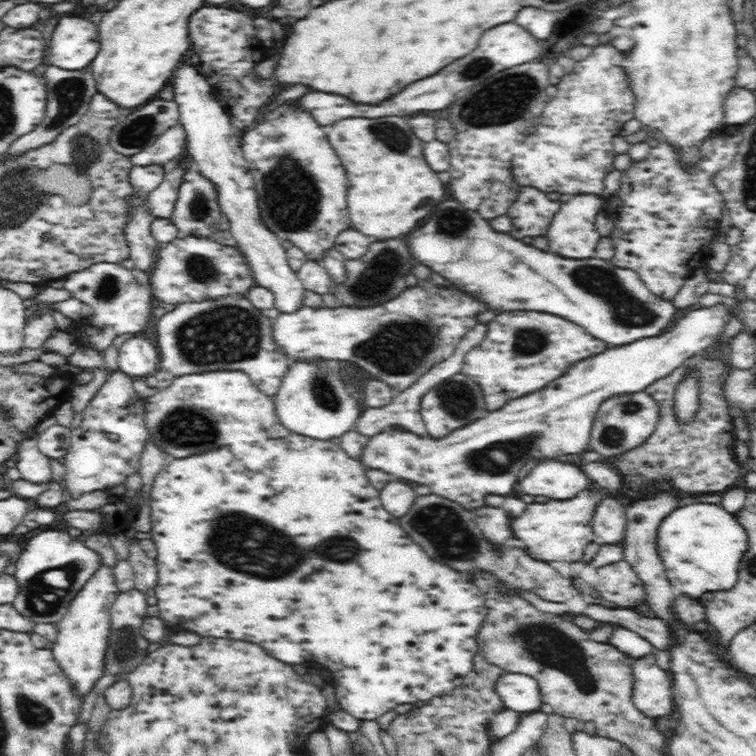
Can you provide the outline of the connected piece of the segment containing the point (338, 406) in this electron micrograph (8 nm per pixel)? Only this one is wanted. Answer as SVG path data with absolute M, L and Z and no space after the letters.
M330 359L296 362L289 366L273 398L279 422L292 433L327 441L354 430L362 411L346 380L339 374L340 368L339 361Z

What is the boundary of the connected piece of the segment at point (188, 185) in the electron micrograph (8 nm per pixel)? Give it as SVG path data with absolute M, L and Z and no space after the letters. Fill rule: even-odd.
M185 170L170 218L184 234L210 236L218 231L223 212L214 186L197 170Z

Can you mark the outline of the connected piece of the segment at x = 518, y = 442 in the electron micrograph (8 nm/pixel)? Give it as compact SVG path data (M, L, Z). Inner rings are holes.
M724 305L714 307L701 307L696 312L688 312L678 322L665 329L664 334L636 340L632 344L626 344L624 348L606 348L599 355L588 359L579 360L572 364L571 368L554 382L547 384L542 390L508 402L504 408L490 412L484 418L472 421L472 424L464 425L464 428L452 432L446 438L423 437L410 431L398 431L387 428L380 434L369 437L361 453L360 461L368 469L378 469L394 474L398 478L404 478L418 485L430 486L434 494L443 496L461 504L465 509L473 511L483 507L486 494L498 494L506 496L514 488L517 488L517 478L520 470L530 461L540 462L544 458L556 458L564 454L580 454L582 450L588 450L590 433L593 421L597 415L597 409L608 400L609 397L645 391L648 386L657 380L670 376L676 368L680 368L693 356L705 353L708 346L714 342L714 338L722 332L728 310Z

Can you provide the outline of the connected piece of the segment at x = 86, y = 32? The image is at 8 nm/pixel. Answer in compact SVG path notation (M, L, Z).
M62 16L54 28L46 50L46 65L80 71L96 58L100 50L98 26L86 18Z

